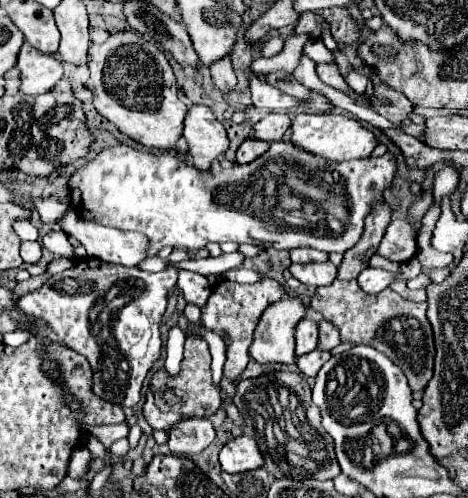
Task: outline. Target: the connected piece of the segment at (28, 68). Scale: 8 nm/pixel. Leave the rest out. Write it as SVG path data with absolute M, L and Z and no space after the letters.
M29 42L21 46L17 68L21 70L21 92L31 96L49 92L63 78L63 64L35 50Z

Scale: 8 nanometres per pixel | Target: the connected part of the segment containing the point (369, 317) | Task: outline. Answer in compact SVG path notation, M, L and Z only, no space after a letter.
M335 280L333 284L315 290L311 296L311 308L323 314L323 318L339 330L343 342L367 344L391 358L407 376L411 390L423 390L431 380L435 346L431 324L425 316L425 302L409 302L391 288L369 296L359 288L357 280Z

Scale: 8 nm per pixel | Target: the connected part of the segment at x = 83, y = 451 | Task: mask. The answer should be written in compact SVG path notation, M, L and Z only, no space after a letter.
M77 446L71 452L71 464L67 468L67 476L69 478L79 478L81 474L87 472L89 462L91 462L91 452L87 450L87 446Z

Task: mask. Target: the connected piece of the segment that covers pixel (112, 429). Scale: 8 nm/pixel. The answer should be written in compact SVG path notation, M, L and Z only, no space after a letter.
M126 422L102 426L88 426L82 423L81 427L97 437L106 448L109 448L118 439L128 437L129 435L129 427Z

